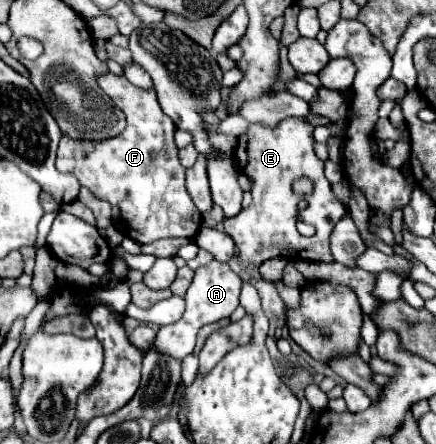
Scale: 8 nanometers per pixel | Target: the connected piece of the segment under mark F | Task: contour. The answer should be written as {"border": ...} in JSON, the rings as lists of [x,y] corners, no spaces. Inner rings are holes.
{"border":[[[106,71],[106,75],[98,77],[100,89],[120,107],[126,115],[126,129],[122,135],[114,139],[102,141],[86,141],[86,139],[70,139],[68,135],[60,137],[56,167],[62,173],[72,173],[78,177],[82,187],[90,189],[98,199],[108,201],[112,205],[112,223],[126,237],[138,243],[152,243],[158,239],[194,239],[198,235],[198,227],[202,227],[202,215],[194,207],[186,187],[184,187],[184,167],[178,161],[178,147],[174,145],[174,121],[160,109],[154,89],[140,89],[132,85],[124,75],[114,75]]]}

